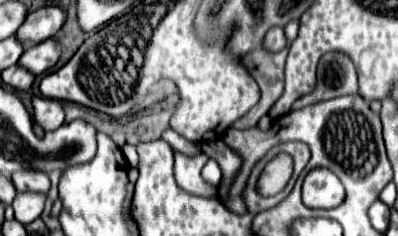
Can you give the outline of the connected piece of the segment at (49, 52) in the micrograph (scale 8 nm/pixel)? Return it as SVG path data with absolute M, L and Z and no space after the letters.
M48 38L40 44L34 44L34 46L26 48L18 64L24 66L26 70L30 70L32 74L42 74L42 72L50 70L56 62L58 62L56 42L52 38Z

